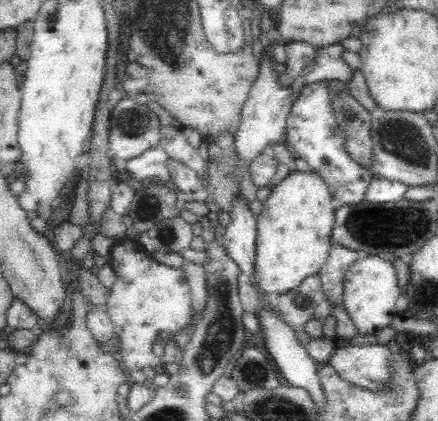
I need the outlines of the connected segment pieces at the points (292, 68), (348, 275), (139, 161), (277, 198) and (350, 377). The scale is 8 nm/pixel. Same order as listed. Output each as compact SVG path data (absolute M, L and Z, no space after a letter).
M292 42L285 45L286 62L284 62L284 70L280 74L276 72L276 85L289 90L306 66L314 60L316 50L317 47L309 42Z
M366 255L344 273L342 279L342 304L354 323L356 333L362 336L378 334L394 320L398 313L394 305L401 294L394 267L391 262L376 255Z
M160 146L149 148L127 162L126 170L133 176L133 184L144 181L170 180L166 166L167 152Z
M318 173L289 174L273 188L257 216L257 235L251 262L251 284L270 297L288 296L326 264L336 204Z
M346 343L334 350L326 362L347 381L375 389L387 379L387 354L383 344Z

